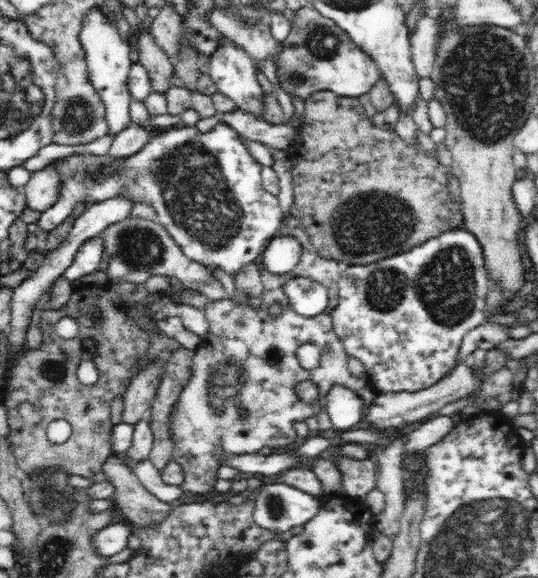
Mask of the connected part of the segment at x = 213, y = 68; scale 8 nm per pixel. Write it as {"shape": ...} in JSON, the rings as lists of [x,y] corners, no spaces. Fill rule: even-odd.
{"shape":[[[227,38],[209,58],[210,78],[216,84],[218,92],[228,96],[236,104],[236,108],[239,108],[242,112],[263,119],[263,90],[258,82],[255,62],[243,49],[239,49],[235,43],[227,40]]]}

